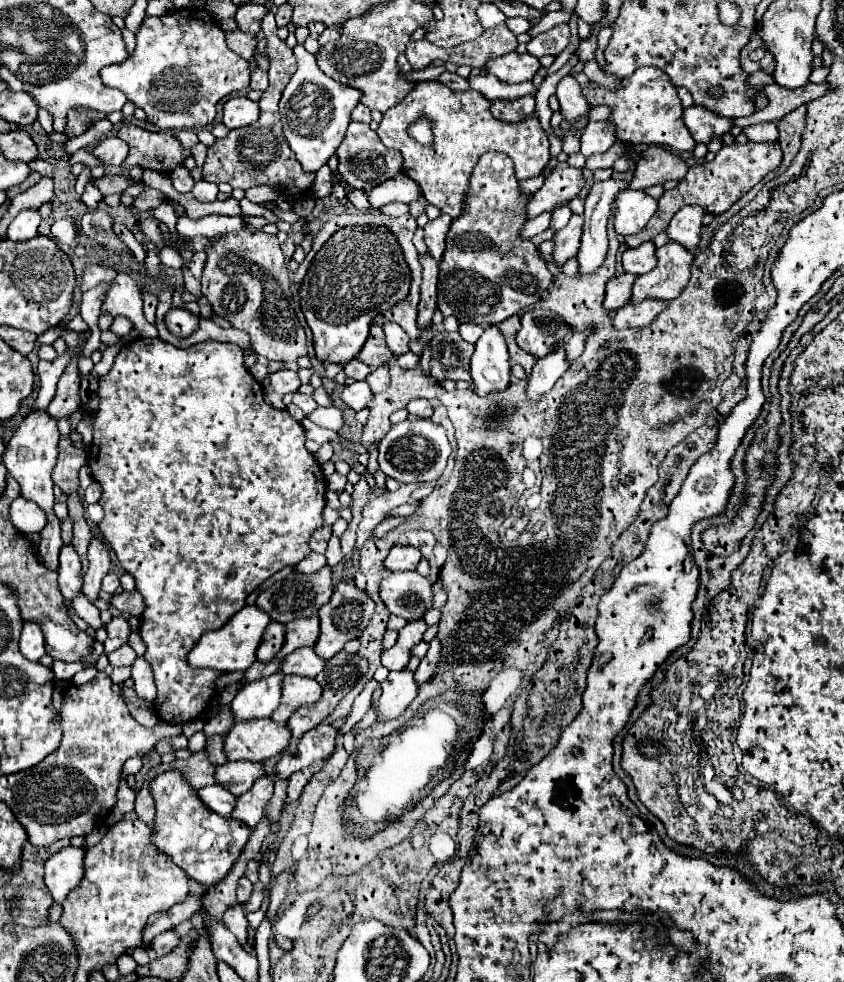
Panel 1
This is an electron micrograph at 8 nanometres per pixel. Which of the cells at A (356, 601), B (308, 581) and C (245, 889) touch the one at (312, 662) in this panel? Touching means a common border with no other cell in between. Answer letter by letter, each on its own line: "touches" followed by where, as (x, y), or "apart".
A: touches (317, 654)
B: apart
C: apart

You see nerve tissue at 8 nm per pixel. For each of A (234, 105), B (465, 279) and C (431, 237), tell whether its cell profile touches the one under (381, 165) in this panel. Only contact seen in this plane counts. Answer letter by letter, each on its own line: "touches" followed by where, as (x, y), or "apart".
A: apart
B: apart
C: apart

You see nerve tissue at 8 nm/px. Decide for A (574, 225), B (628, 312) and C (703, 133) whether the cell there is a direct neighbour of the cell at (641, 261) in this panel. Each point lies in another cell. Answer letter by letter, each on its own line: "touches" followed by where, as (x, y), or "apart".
A: apart
B: apart
C: apart

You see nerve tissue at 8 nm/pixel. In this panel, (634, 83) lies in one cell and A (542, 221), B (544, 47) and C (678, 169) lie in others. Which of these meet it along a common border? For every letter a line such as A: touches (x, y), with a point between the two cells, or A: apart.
A: apart
B: apart
C: touches (668, 149)

